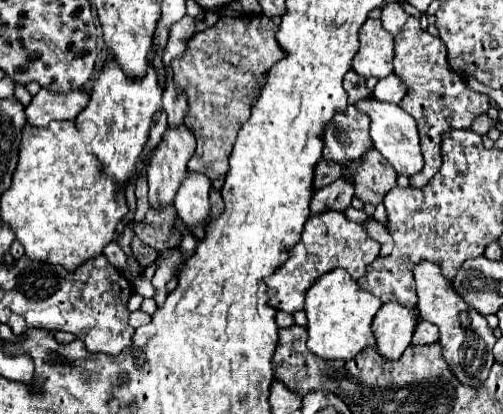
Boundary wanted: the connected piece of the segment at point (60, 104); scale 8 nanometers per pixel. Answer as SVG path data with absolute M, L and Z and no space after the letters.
M41 89L33 97L33 101L25 107L27 123L35 127L47 127L53 119L73 121L81 113L81 109L87 107L87 103L89 103L87 91L71 91L69 95L63 95Z

